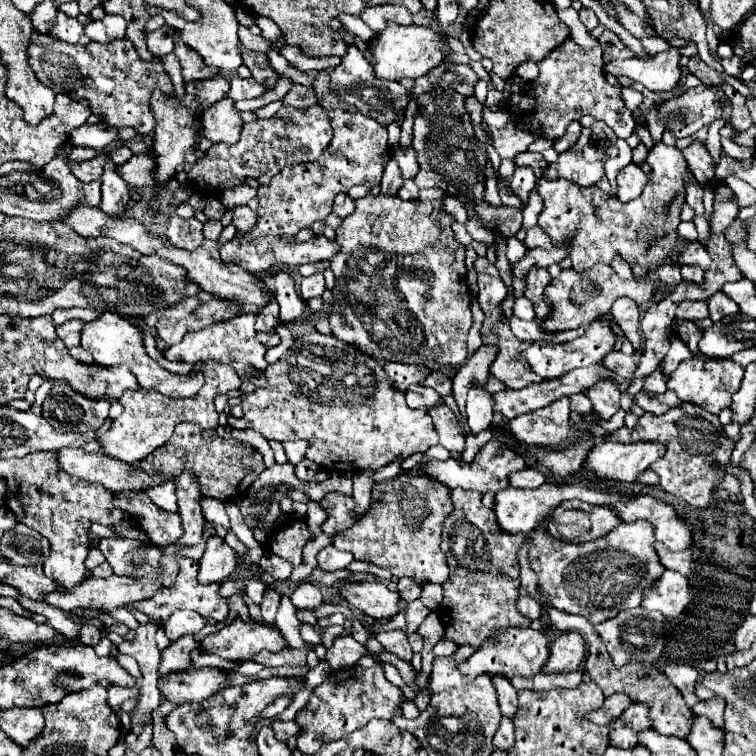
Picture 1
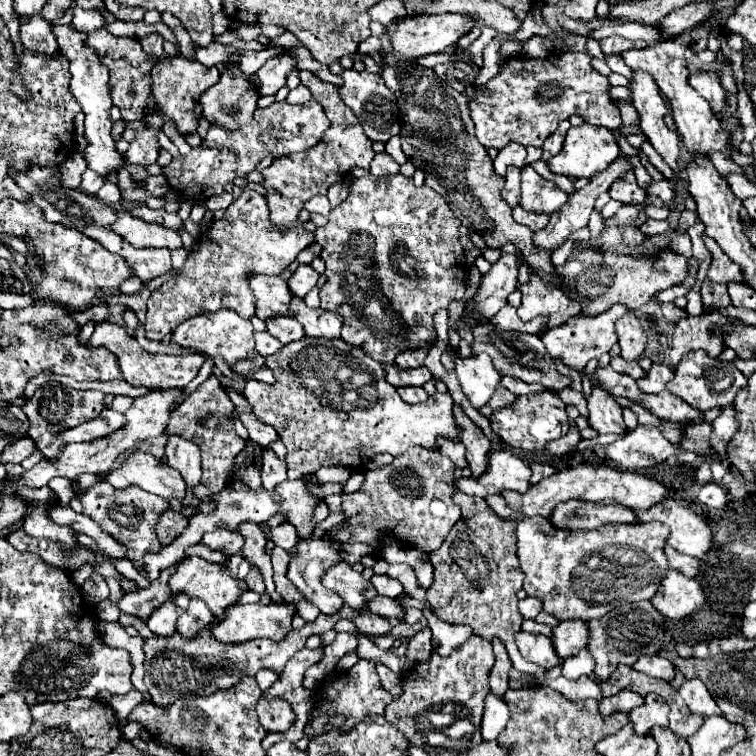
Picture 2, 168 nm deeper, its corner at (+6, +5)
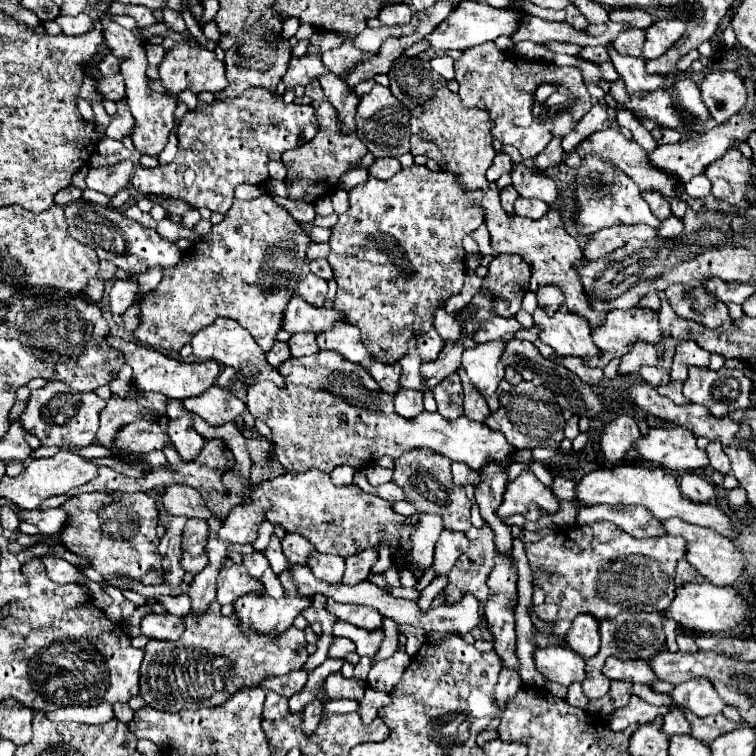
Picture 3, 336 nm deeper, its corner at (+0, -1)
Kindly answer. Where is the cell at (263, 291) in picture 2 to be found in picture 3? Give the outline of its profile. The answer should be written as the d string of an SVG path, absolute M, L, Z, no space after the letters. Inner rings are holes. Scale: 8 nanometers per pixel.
M294 295L286 307L284 313L284 323L282 329L288 331L290 335L294 333L322 333L334 327L334 323L346 321L346 315L336 311L336 309L326 309L326 307L308 307L298 295Z

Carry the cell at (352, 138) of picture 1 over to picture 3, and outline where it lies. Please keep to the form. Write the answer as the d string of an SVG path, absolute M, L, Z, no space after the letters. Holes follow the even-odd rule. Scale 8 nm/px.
M312 81L306 85L306 95L312 99L310 105L316 111L318 133L312 141L300 145L298 149L284 151L282 163L286 165L286 171L288 171L286 175L286 187L290 193L288 197L312 203L318 197L332 193L338 187L340 177L350 169L350 165L360 163L360 159L368 153L368 149L364 147L364 143L360 143L356 135L340 135L340 131L336 131L336 115L332 115L332 107L328 107L328 101L324 99L324 93L320 91L318 81Z

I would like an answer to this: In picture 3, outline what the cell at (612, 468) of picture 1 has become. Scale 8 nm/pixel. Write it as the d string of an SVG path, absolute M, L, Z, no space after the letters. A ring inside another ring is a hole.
M684 427L650 429L650 433L636 443L636 451L644 461L654 461L666 469L696 471L708 465L706 451L698 449L696 435Z

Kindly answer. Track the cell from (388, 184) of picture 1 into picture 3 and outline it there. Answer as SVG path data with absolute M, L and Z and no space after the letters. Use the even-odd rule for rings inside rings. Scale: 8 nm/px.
M376 159L376 161L368 167L368 173L374 175L376 179L390 179L390 177L394 177L400 169L402 169L402 167L400 167L398 159Z

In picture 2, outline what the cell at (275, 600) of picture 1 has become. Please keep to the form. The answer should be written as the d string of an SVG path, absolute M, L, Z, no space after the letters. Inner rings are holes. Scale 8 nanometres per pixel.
M252 565L250 567L250 573L246 575L246 583L248 583L248 587L250 587L250 591L254 591L254 593L264 593L266 591L266 587L264 587L264 579L262 579L262 573Z

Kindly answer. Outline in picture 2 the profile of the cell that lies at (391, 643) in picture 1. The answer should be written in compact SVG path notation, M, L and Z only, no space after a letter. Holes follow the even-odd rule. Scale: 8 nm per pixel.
M362 613L354 619L354 625L358 627L360 633L366 635L390 635L392 625L388 623L388 619L380 617L380 615L370 615L370 613Z

